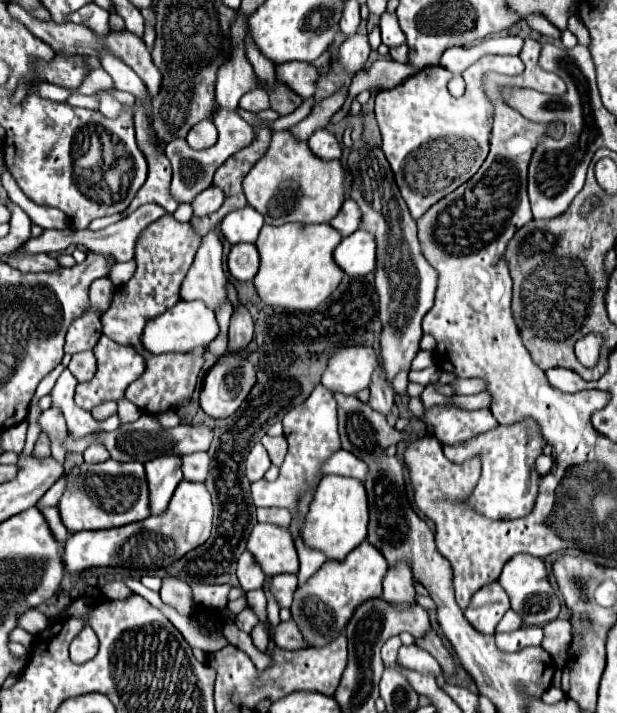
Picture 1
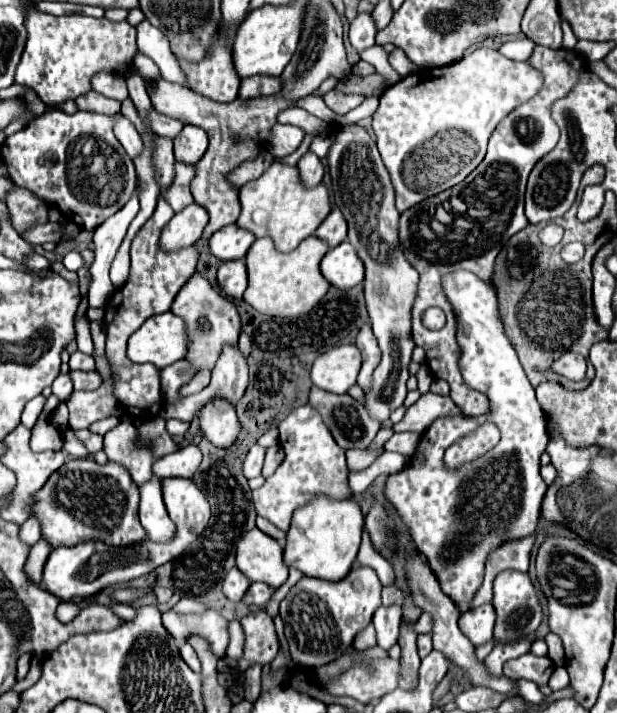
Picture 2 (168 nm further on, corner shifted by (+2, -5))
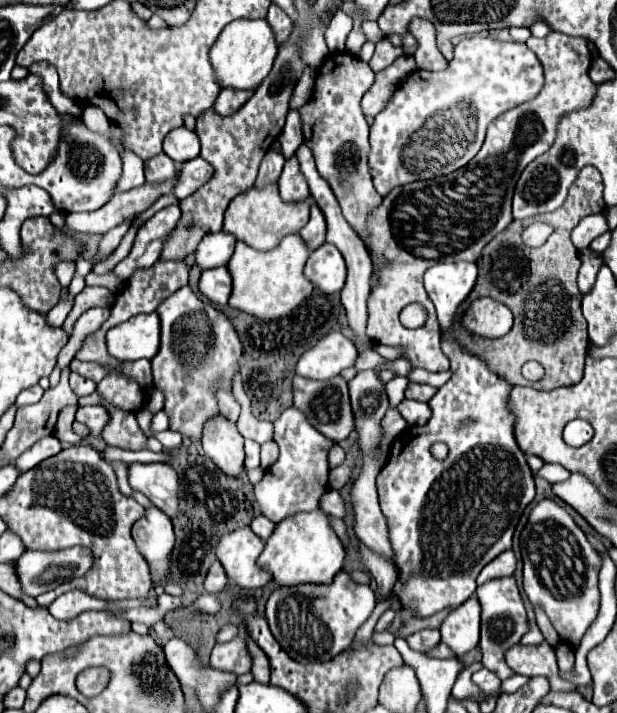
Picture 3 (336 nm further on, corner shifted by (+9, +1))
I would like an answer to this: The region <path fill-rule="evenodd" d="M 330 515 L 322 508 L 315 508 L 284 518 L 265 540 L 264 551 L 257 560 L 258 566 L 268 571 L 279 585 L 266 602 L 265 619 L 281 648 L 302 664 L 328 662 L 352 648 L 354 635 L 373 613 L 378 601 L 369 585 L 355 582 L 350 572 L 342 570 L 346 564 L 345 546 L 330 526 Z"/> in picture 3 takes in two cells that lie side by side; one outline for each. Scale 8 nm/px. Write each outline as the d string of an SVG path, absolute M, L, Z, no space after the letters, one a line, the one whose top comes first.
M315 508L284 518L265 540L264 551L257 560L258 566L268 571L280 586L331 584L334 576L346 564L346 553L343 542L330 526L330 515L322 508Z
M341 570L328 585L279 585L266 602L265 619L275 640L290 658L302 664L328 662L352 648L354 635L373 613L377 598L369 585L355 582L350 572Z

